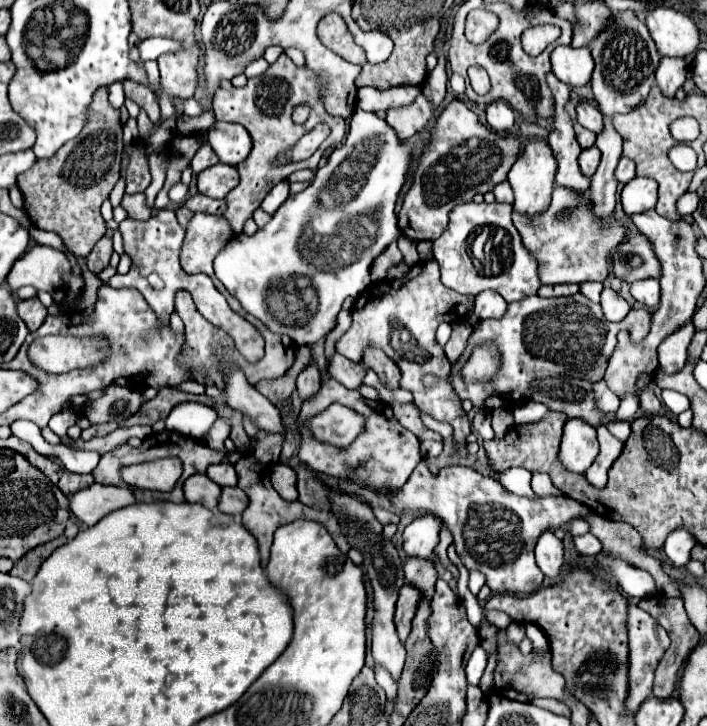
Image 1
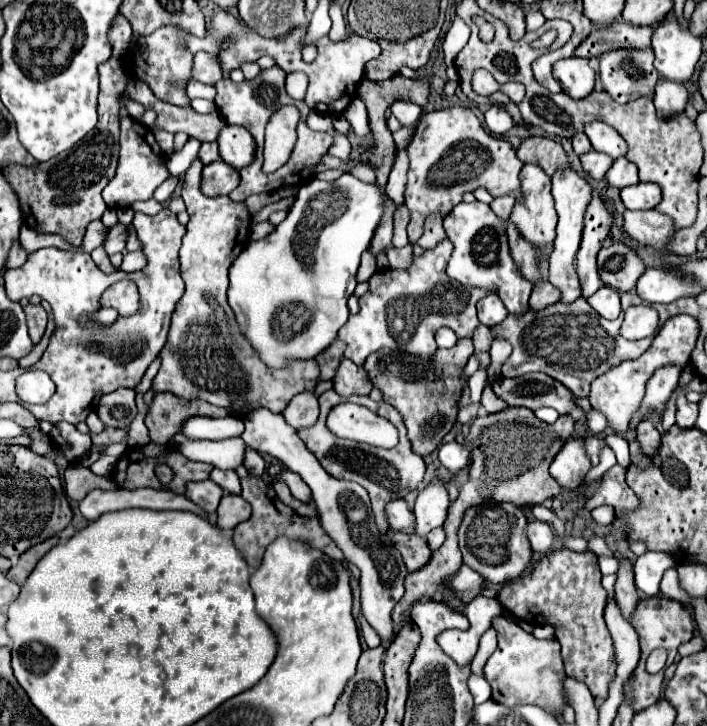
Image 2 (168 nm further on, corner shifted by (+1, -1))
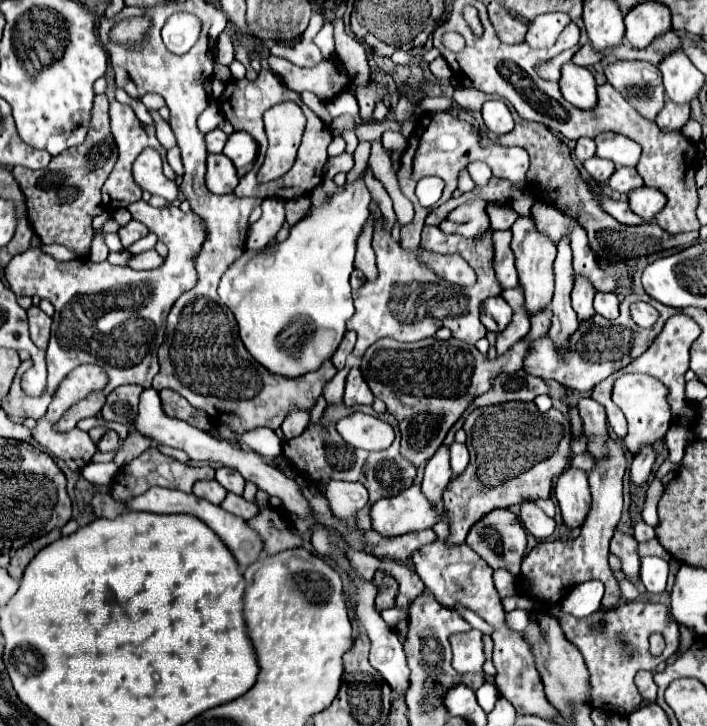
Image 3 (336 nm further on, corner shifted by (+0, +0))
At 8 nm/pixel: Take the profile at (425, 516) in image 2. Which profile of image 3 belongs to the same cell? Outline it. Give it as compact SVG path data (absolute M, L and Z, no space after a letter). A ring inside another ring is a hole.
M445 444L439 446L439 450L427 460L425 466L425 476L423 476L423 494L435 504L441 506L443 500L443 490L453 478L451 464L449 464L449 448Z

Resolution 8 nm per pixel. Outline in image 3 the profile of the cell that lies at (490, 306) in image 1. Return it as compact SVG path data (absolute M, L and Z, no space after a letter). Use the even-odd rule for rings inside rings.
M501 296L485 300L485 304L481 308L481 322L483 322L483 326L487 330L495 332L495 334L505 330L505 326L511 322L511 316L513 316L513 310Z

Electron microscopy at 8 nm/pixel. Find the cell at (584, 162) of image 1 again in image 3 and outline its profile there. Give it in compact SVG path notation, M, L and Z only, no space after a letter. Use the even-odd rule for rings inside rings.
M589 158L587 162L583 162L585 170L597 180L597 182L607 182L611 178L611 174L615 172L615 164L609 162L609 160L603 160L603 158Z

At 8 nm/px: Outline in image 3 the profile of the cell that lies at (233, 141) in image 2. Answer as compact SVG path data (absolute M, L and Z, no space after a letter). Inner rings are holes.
M233 132L223 148L223 154L231 158L231 162L235 164L237 176L243 176L253 168L255 154L257 154L257 142L247 132Z

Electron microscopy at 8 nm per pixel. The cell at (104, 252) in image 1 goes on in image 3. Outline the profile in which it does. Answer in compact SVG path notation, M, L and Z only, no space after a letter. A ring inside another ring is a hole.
M131 220L127 226L119 228L119 238L121 238L123 248L129 248L133 242L137 242L139 238L143 238L147 234L149 234L149 228L137 220Z

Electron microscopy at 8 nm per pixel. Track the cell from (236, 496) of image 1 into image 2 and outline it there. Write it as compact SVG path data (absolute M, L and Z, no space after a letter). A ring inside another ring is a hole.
M226 493L218 507L218 527L220 529L234 529L238 523L250 517L250 503L244 501L240 495Z

